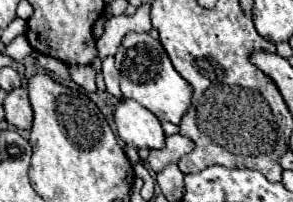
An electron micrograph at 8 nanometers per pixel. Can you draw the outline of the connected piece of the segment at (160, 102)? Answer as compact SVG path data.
M129 32L117 54L115 54L115 66L121 72L121 92L125 98L137 100L147 110L151 110L161 122L173 122L179 124L183 114L191 106L193 88L191 84L173 68L165 48L159 40L151 38L149 34L137 34Z

